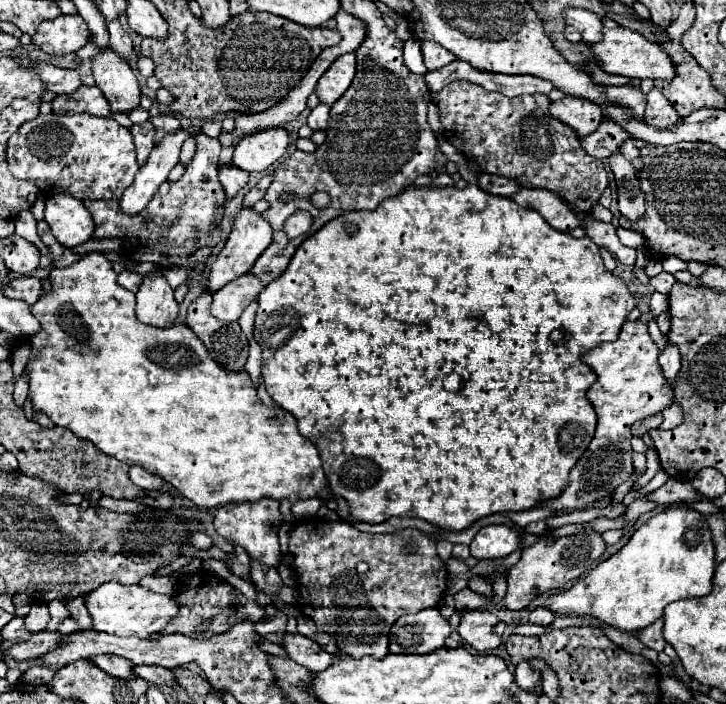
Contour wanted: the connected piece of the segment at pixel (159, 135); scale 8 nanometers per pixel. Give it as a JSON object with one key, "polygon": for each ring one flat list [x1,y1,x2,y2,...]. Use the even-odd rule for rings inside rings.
{"polygon":[[161,113,161,115,157,115,157,117,149,117,149,121,153,123,153,127,155,127,155,143,159,143,165,135,169,135,169,133,173,133,173,131,177,131,181,125,179,125,179,119,177,117,173,117,173,115,165,115,165,113]]}

